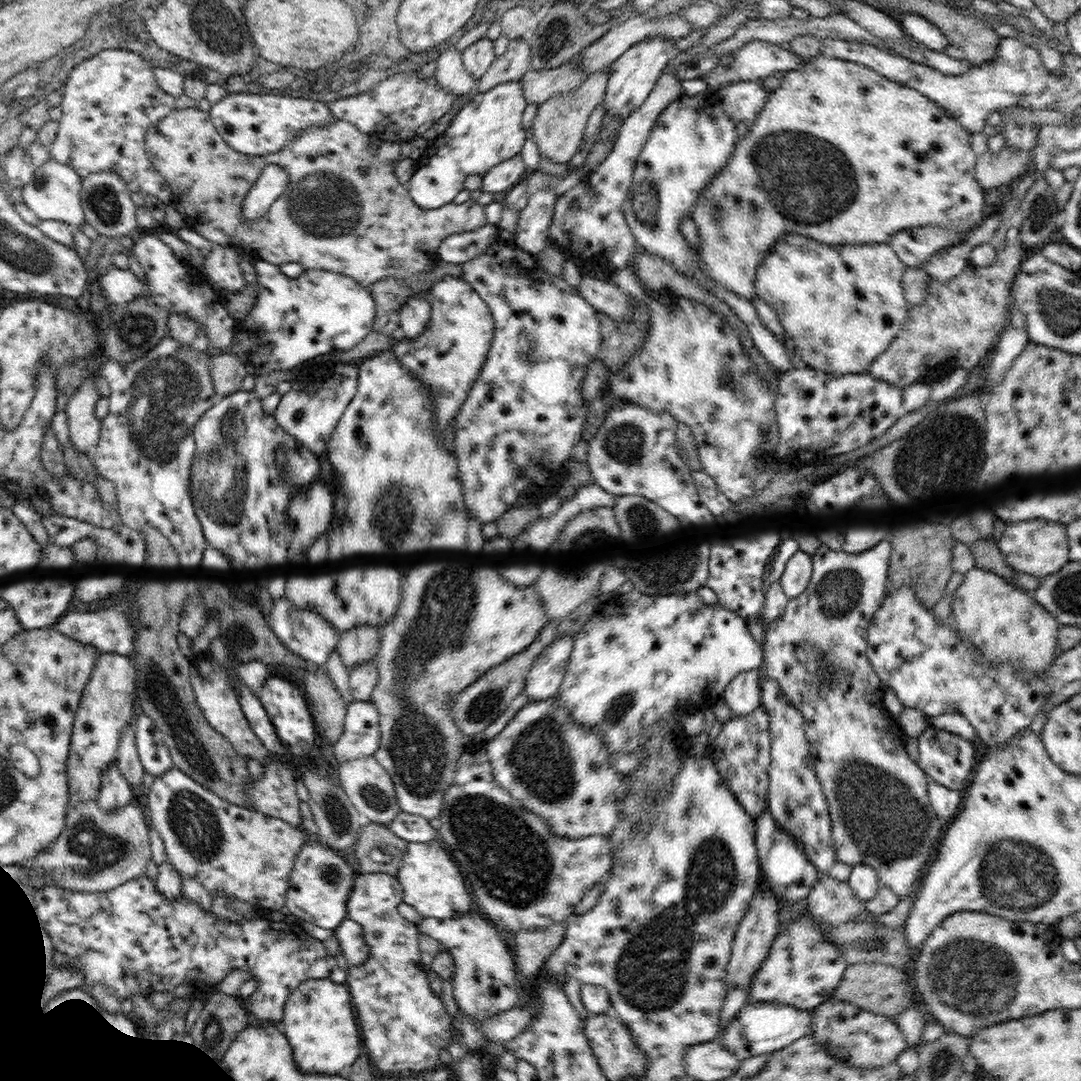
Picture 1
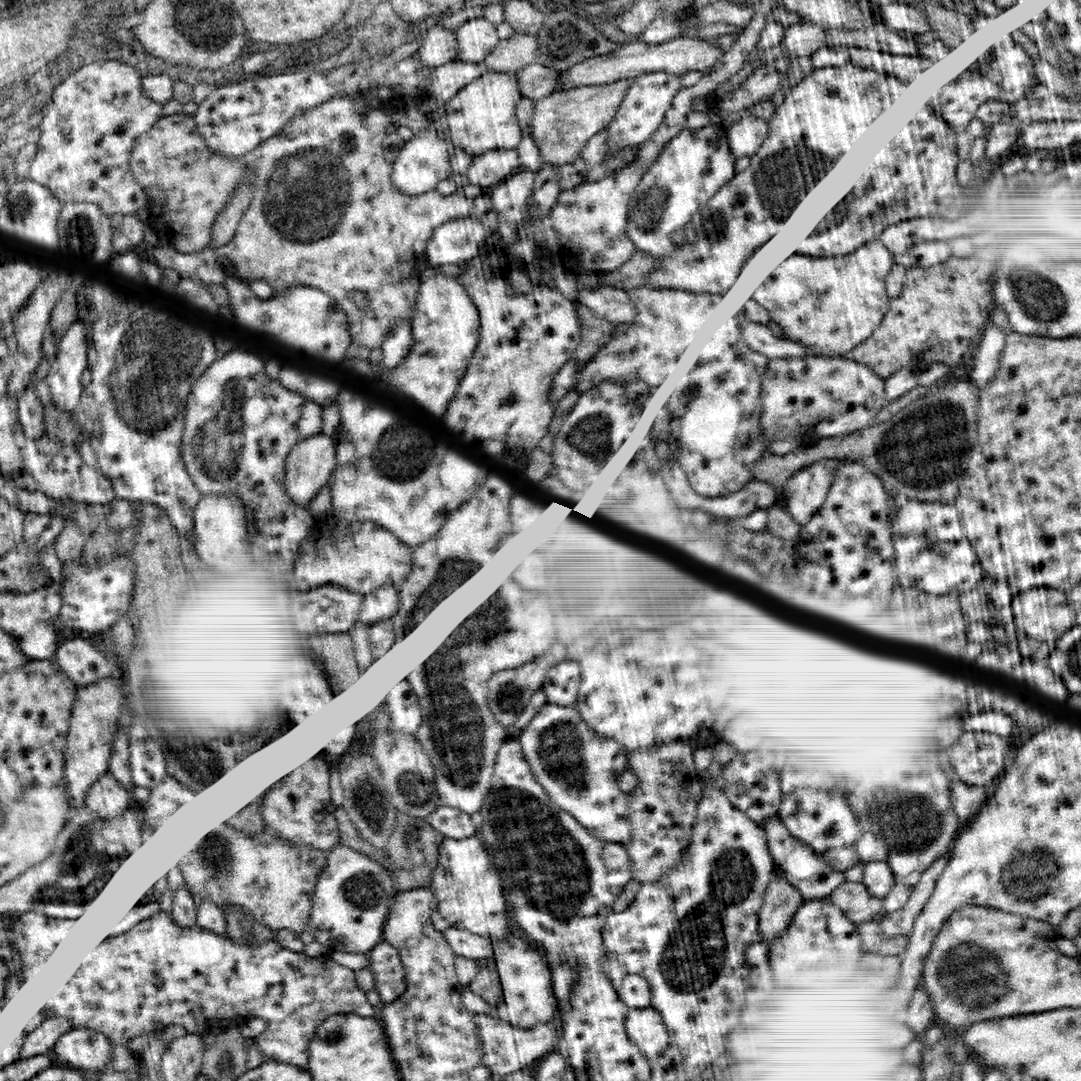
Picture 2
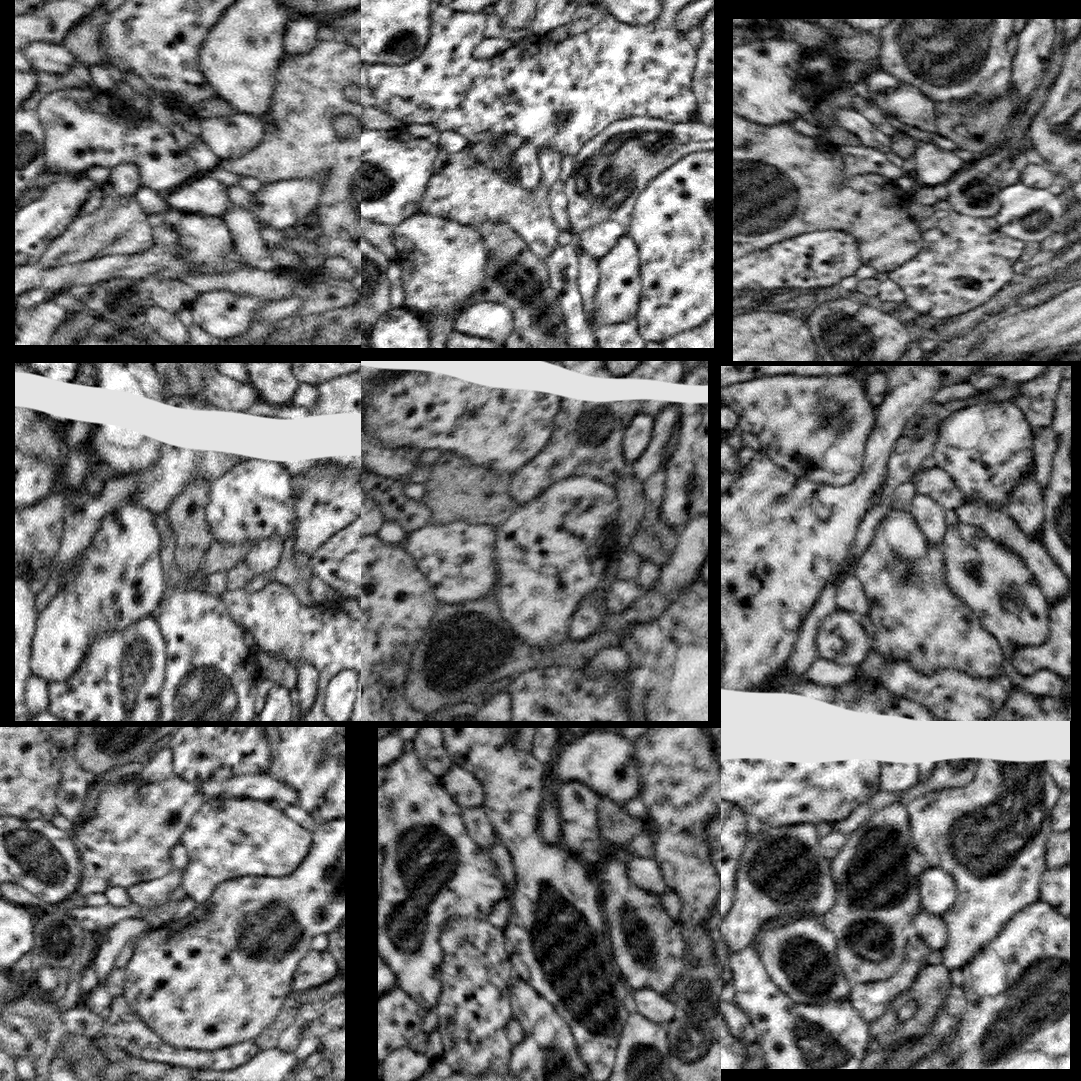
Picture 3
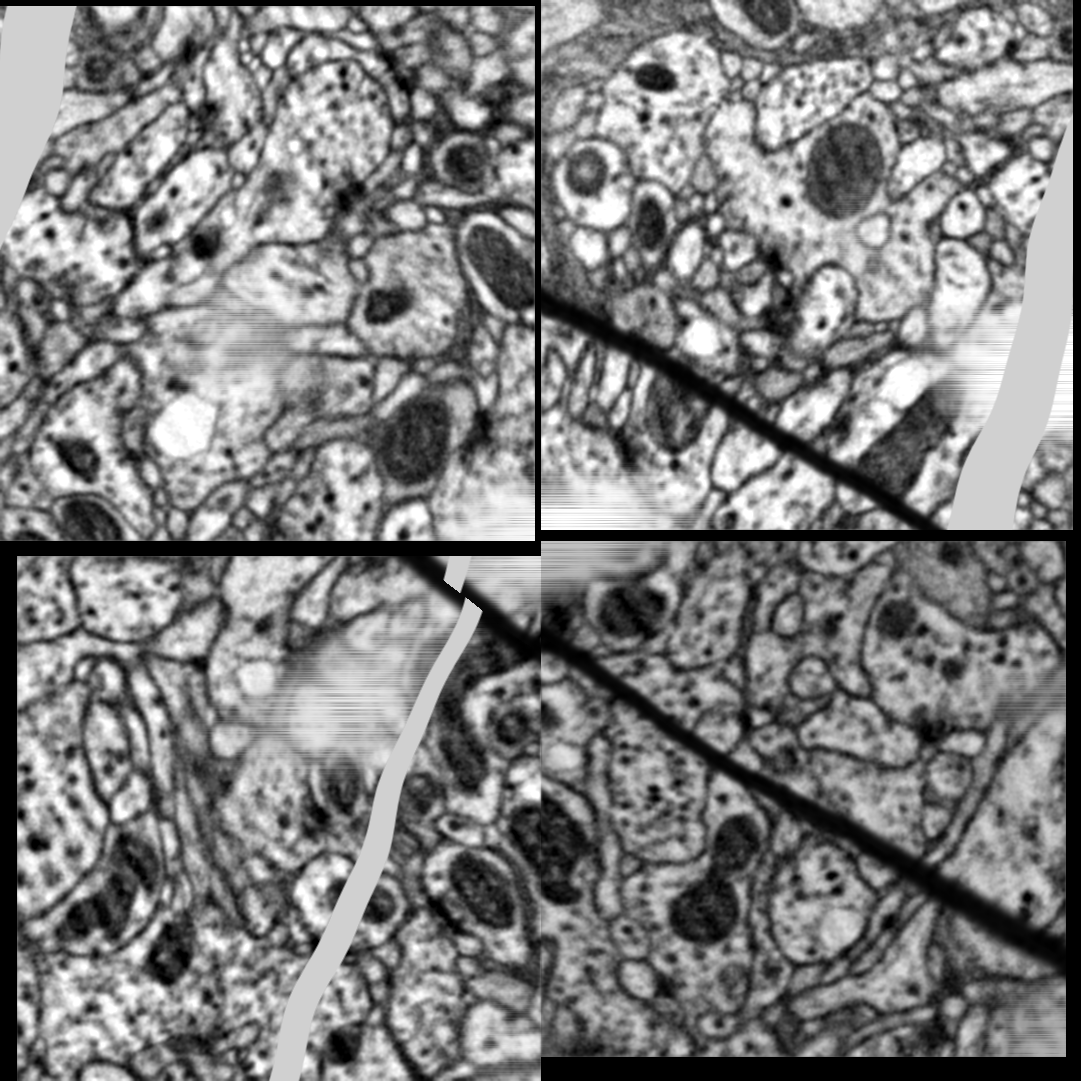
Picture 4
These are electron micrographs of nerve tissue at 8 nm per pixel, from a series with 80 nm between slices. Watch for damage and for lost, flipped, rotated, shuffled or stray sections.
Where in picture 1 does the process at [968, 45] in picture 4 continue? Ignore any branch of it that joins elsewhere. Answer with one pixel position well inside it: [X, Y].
[479, 57]

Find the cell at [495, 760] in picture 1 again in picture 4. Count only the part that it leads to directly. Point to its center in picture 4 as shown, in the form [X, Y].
[556, 720]

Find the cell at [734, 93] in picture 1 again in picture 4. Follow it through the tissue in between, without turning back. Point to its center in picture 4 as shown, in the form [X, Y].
[245, 156]

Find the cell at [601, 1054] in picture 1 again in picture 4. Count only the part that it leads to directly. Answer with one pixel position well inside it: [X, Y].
[637, 977]

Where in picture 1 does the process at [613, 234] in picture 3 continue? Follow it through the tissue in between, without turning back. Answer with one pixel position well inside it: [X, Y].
[116, 790]

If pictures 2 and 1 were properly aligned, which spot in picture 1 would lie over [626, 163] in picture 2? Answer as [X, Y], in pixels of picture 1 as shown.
[618, 145]

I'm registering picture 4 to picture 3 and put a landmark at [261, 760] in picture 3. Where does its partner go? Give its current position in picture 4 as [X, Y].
[269, 370]

